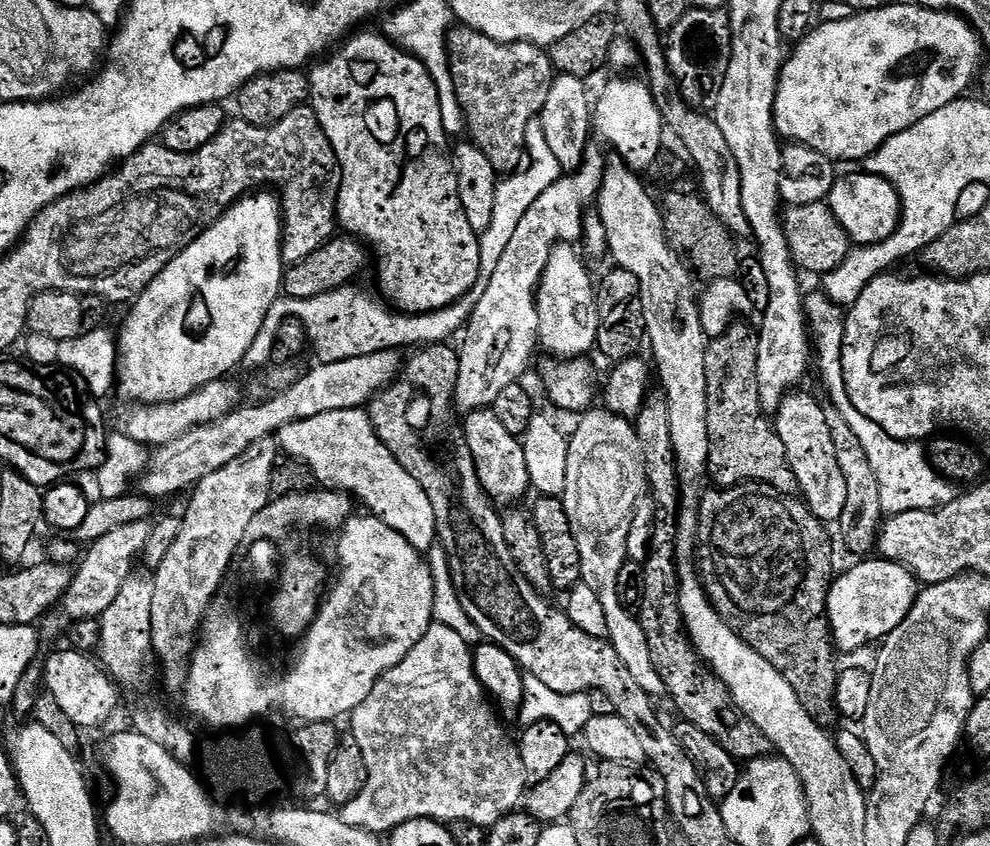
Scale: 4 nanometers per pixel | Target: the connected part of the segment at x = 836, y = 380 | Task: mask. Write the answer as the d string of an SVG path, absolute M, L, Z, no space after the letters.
M819 332L812 340L814 360L815 363L818 362L820 378L826 388L831 404L840 416L839 421L854 432L855 436L860 440L860 443L862 443L862 448L864 448L864 452L866 452L866 456L868 456L868 460L870 460L872 470L874 470L874 474L876 474L878 480L883 513L889 516L916 509L930 509L935 511L943 505L948 505L956 499L958 490L955 490L955 488L957 487L936 471L925 447L917 441L905 441L893 438L888 431L882 430L876 422L866 418L866 416L850 402L849 391L846 390L845 374L842 373L842 346L844 345L844 340L845 336L836 336L836 332L832 332L832 336L828 336L828 332Z

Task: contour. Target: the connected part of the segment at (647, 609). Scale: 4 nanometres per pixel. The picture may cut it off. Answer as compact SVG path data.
M668 542L668 544L659 545L655 552L660 555L660 568L656 568L656 564L652 564L652 576L643 576L648 580L648 583L642 586L642 592L648 595L648 604L642 600L639 601L638 619L642 630L645 631L646 640L649 642L653 664L667 688L667 695L676 703L677 710L681 712L679 715L683 719L689 720L694 726L698 726L698 730L713 736L731 756L736 757L737 761L747 762L760 757L767 757L773 751L772 743L765 738L762 730L758 730L758 726L754 726L754 722L750 722L740 713L736 703L732 701L732 695L728 693L728 687L701 660L698 653L696 653L696 649L692 647L691 640L688 639L688 633L684 627L684 619L680 613L680 577L678 576L672 580L672 568L678 564L675 543Z

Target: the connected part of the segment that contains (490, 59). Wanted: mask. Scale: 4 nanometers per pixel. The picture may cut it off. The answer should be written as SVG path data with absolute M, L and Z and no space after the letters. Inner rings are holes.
M467 26L453 27L446 39L456 101L468 123L471 143L490 158L497 173L515 173L524 156L528 123L539 117L554 79L551 55L539 44L503 44Z

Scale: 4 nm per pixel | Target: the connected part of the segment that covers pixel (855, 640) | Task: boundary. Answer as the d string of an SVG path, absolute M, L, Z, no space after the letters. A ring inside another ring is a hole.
M864 558L848 571L841 571L828 591L826 619L832 629L837 649L852 652L863 644L875 645L891 634L914 606L918 581L908 569L892 560Z

